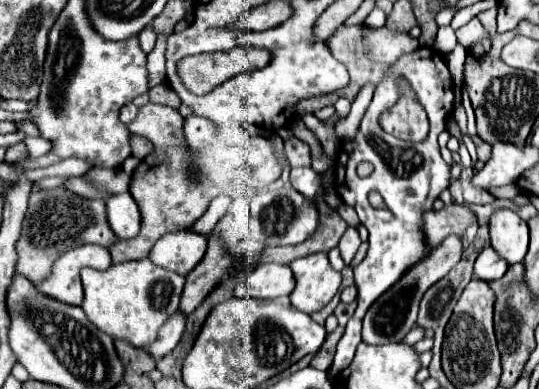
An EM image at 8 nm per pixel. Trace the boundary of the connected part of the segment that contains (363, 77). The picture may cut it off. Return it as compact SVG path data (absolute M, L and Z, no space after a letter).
M354 25L354 27L338 27L338 31L326 41L332 55L346 65L348 73L350 73L350 85L338 93L332 93L332 95L322 95L322 97L316 97L316 99L306 99L302 101L298 107L296 107L296 113L302 115L302 113L308 113L308 111L318 111L326 105L334 105L340 97L346 97L348 101L354 101L358 91L364 87L364 85L378 85L382 81L382 77L388 73L388 69L404 55L404 53L412 53L414 49L418 49L418 39L414 39L410 33L402 33L402 31L392 31L388 27L378 27L378 29L372 29L368 25Z

